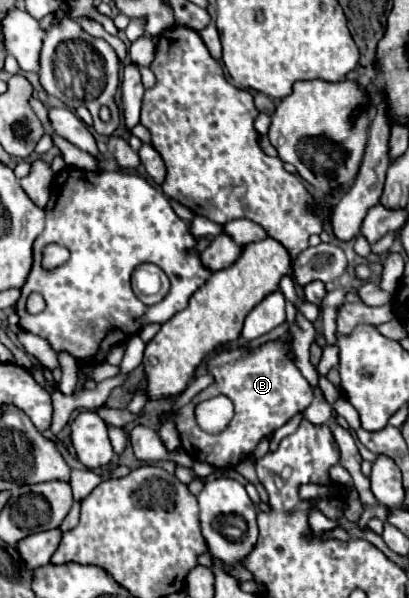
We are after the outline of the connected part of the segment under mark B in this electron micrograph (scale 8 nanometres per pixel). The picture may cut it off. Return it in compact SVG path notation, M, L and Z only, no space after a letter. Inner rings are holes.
M283 339L269 341L255 349L239 347L223 351L209 361L209 373L213 373L215 381L207 389L203 389L189 405L171 415L177 423L181 447L185 449L185 453L195 461L207 461L217 469L231 469L245 461L263 437L283 427L295 413L301 413L313 401L313 391L307 381L303 381L299 369L291 365ZM217 395L225 395L233 401L235 415L221 433L211 435L195 423L195 407L201 401Z

